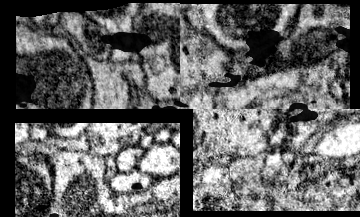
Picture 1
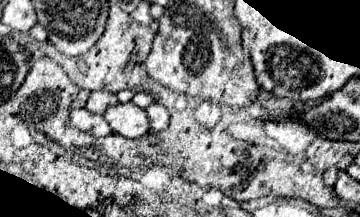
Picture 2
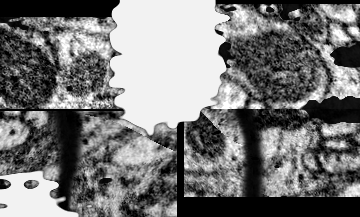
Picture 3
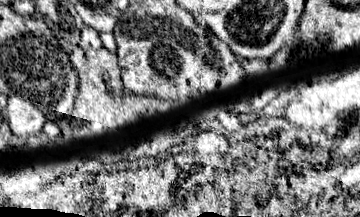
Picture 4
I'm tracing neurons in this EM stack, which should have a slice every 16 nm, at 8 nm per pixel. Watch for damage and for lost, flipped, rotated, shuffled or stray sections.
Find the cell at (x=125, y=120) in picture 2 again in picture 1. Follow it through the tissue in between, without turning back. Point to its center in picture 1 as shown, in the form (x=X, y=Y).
(x=163, y=161)

